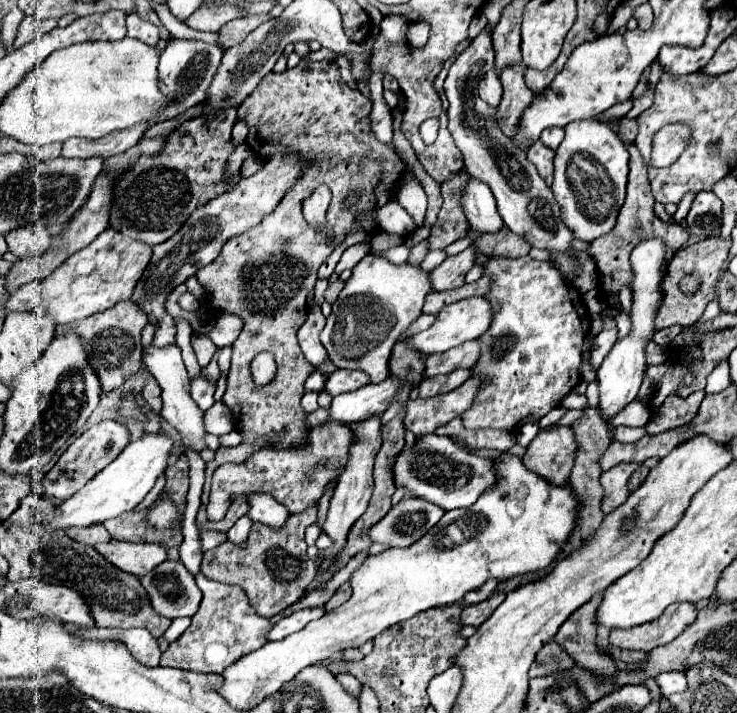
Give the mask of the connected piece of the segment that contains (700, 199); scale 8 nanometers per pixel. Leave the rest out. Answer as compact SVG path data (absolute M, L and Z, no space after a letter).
M699 192L689 214L687 228L693 240L705 240L721 234L721 200L713 192Z

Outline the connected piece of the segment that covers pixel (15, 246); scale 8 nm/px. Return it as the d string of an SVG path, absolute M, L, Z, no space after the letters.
M23 226L5 236L9 252L17 258L37 258L47 252L51 246L51 232L45 226Z

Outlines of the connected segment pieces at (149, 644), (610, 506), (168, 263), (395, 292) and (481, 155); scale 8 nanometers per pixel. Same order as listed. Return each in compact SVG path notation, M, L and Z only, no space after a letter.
M73 628L71 634L79 634L79 638L116 639L125 642L127 650L133 654L137 662L143 666L155 668L159 666L161 650L157 640L147 630L124 630L118 628Z
M617 464L611 470L601 474L601 486L603 486L601 510L603 510L603 514L613 512L617 506L621 506L627 500L627 496L629 496L627 480L637 468L639 468L639 464Z
M277 154L273 160L265 162L265 166L257 174L249 178L241 178L235 190L227 190L227 194L219 194L219 198L213 198L211 202L195 210L195 214L191 214L191 218L181 226L175 238L169 238L167 242L153 246L151 262L147 264L141 280L137 282L137 288L131 300L145 314L151 314L157 320L159 326L153 338L155 346L175 344L175 324L173 324L173 318L165 312L165 300L169 292L175 286L183 284L189 276L193 276L201 266L207 266L209 262L213 262L219 256L221 246L229 238L249 230L251 226L259 224L267 214L271 214L271 210L275 210L283 194L295 184L297 178L301 178L301 174L303 174L303 162L299 158L293 158L289 154Z
M365 256L345 282L333 312L321 332L329 360L337 368L357 368L371 376L373 384L389 378L389 356L403 330L421 316L425 296L431 292L429 274L417 266L391 264L379 256Z
M483 30L471 42L471 46L455 60L445 78L445 92L449 100L447 108L449 132L465 158L465 168L469 176L479 178L491 188L497 200L499 216L503 218L505 226L517 236L523 236L533 248L549 250L551 258L559 262L563 272L569 276L577 270L577 264L571 256L573 252L571 240L575 236L561 222L559 204L555 202L551 190L547 188L535 166L527 160L525 150L511 144L511 140L501 132L499 122L495 118L497 108L487 106L487 102L483 102L477 94L479 78L493 66L495 66L495 50L491 44L491 36L487 34L487 30Z

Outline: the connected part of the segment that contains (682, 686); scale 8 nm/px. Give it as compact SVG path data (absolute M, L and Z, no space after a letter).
M663 672L657 676L657 684L663 696L671 696L675 692L687 690L687 678L683 672Z

